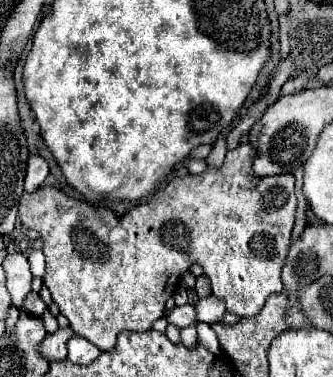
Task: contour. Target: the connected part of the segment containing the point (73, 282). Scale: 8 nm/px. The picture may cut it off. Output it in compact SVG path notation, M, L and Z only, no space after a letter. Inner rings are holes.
M239 144L235 150L227 152L225 164L221 168L207 168L203 174L199 176L183 176L183 178L173 178L165 188L159 188L153 196L149 196L147 200L131 206L125 214L115 214L111 208L105 206L93 206L87 202L79 202L75 198L69 198L67 194L63 194L57 188L39 188L35 192L23 192L21 200L19 200L19 220L23 226L27 226L29 230L37 230L41 234L43 240L43 254L47 258L47 270L43 276L43 284L49 288L53 302L59 306L61 314L69 320L69 324L73 326L73 332L77 336L83 336L85 340L93 342L99 350L111 350L117 342L119 332L129 330L129 332L145 332L151 330L153 322L165 316L165 302L175 294L177 282L179 278L193 266L193 264L201 264L205 276L211 282L211 290L213 296L221 298L227 302L227 310L239 316L255 316L269 294L281 292L283 290L283 282L281 282L281 270L285 266L285 256L289 252L289 244L291 244L291 228L293 228L293 214L295 214L295 192L293 192L293 176L291 174L281 174L281 176L269 176L269 178L253 178L251 176L251 164L255 158L255 150L249 144Z

